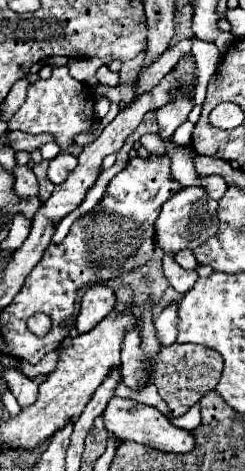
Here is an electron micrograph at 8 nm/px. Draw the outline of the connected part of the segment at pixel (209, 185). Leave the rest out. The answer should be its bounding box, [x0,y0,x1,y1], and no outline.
[197,175,227,199]

